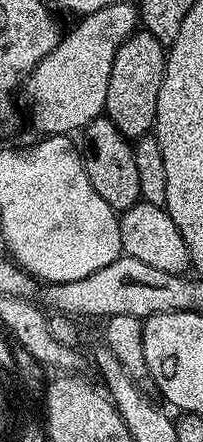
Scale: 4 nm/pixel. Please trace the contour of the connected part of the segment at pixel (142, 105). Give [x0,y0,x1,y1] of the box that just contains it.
[104,29,167,141]

